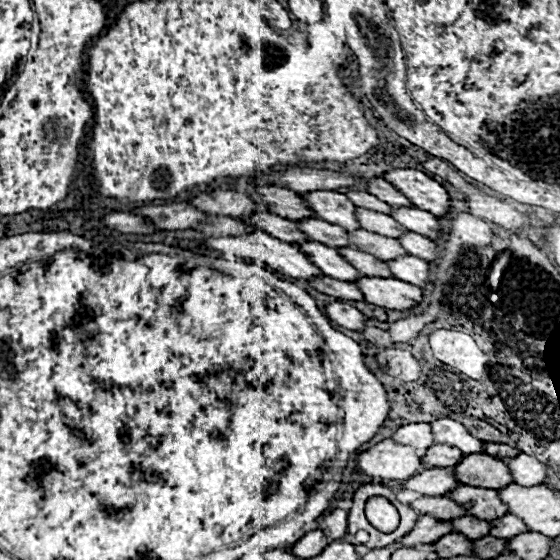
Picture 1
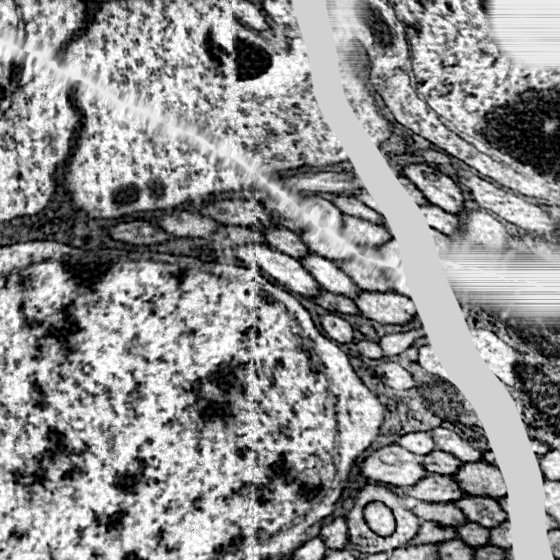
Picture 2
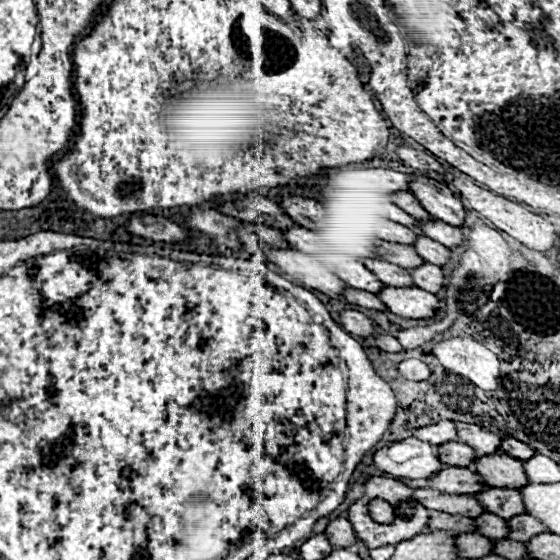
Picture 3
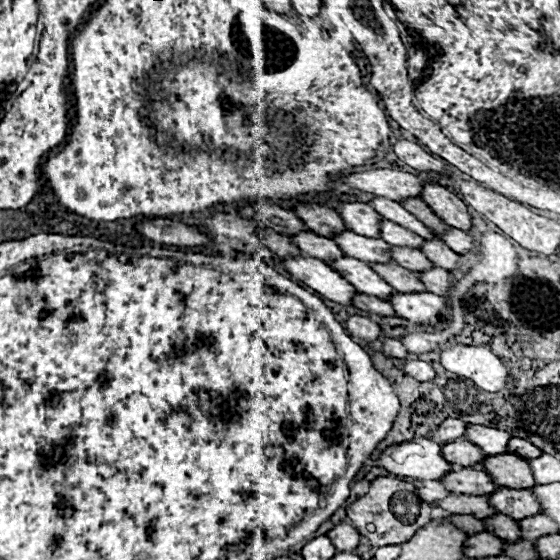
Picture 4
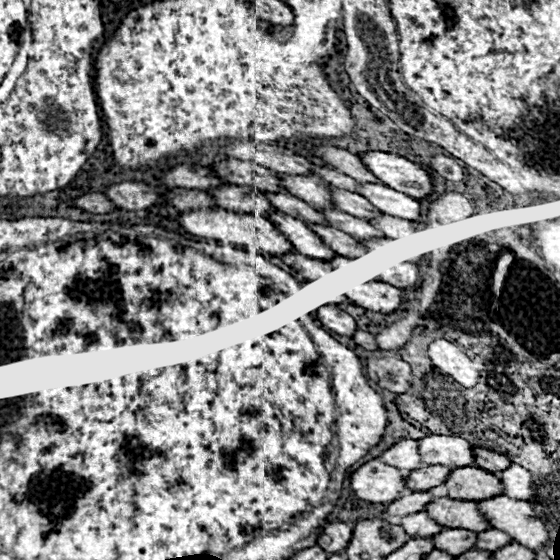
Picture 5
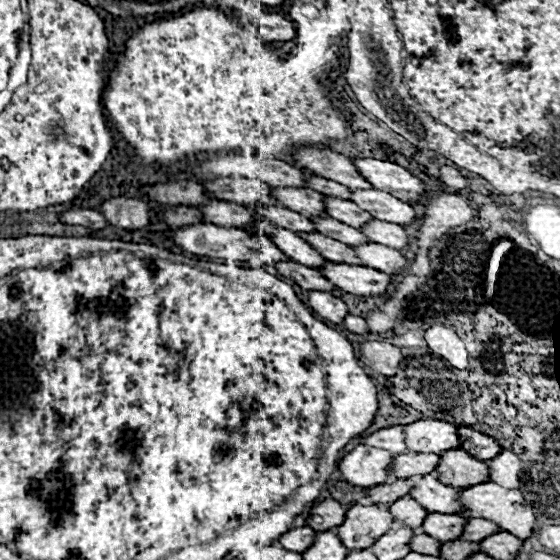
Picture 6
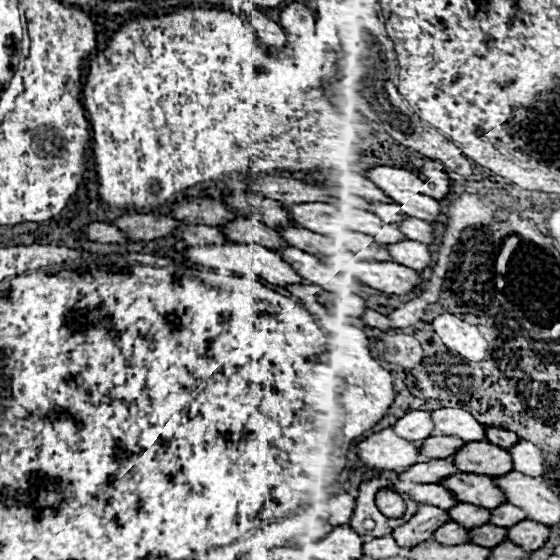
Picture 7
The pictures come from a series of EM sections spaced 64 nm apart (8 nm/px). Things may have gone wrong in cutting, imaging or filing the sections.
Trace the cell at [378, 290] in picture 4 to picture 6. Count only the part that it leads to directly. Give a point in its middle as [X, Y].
[299, 249]

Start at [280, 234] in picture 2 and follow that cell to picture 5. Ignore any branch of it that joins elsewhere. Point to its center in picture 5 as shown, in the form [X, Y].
[235, 199]

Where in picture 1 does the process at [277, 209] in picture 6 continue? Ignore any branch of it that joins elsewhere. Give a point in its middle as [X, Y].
[328, 233]

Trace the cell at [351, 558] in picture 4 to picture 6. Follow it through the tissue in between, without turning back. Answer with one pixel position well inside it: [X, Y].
[326, 556]

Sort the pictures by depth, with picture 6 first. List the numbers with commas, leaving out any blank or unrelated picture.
6, 5, 7, 1, 2, 3, 4

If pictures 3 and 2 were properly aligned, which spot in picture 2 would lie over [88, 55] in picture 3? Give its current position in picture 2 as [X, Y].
[69, 59]

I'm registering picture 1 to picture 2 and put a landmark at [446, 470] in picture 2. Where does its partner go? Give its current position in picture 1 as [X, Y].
[454, 462]

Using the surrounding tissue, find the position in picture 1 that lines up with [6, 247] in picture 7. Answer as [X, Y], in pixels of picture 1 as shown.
[14, 235]

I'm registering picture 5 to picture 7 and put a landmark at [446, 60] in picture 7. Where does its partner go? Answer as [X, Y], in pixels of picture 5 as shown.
[449, 46]

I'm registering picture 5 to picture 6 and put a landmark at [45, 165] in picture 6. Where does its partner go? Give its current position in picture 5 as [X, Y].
[41, 152]

